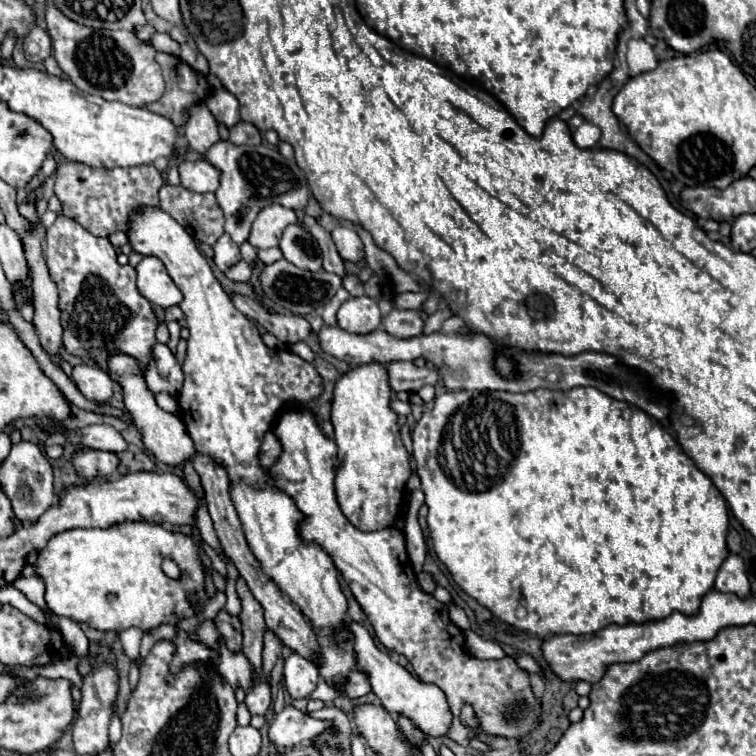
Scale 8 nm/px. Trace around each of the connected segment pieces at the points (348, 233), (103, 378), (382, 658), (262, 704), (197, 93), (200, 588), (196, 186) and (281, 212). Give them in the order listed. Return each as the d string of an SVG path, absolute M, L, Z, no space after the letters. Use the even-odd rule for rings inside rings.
M337 226L331 232L331 236L333 236L333 242L335 242L335 246L337 246L343 260L357 264L357 262L361 262L365 258L363 242L357 236L357 232L351 230L351 226Z
M77 364L71 372L71 380L77 384L85 398L95 402L109 402L113 394L113 380L107 372L99 370L97 366Z
M349 622L349 630L355 636L355 652L357 652L357 666L361 666L363 672L367 672L369 680L371 680L371 690L377 694L377 698L381 700L383 708L391 714L397 716L407 716L421 732L425 732L427 736L439 738L439 736L447 736L449 728L451 728L451 710L449 710L449 702L445 692L435 686L435 684L425 684L419 678L415 678L411 672L407 672L401 664L393 662L389 658L389 654L381 652L373 638L369 636L369 632L357 624L357 622Z
M261 674L261 680L259 680L259 676L255 676L255 686L247 694L245 704L247 704L249 712L251 712L251 716L265 716L265 712L271 706L271 688L267 684L265 674Z
M157 54L157 62L163 70L163 78L167 84L167 90L161 100L155 104L149 104L147 108L151 112L157 112L165 118L169 118L175 126L183 126L185 114L183 110L187 106L193 106L201 100L205 100L211 94L211 88L205 80L205 76L197 74L189 64L183 60L171 56L171 54Z
M123 522L115 528L73 528L53 536L47 546L41 550L35 566L25 568L25 576L39 574L45 578L45 600L47 608L57 616L67 616L75 622L85 622L95 630L123 632L127 628L139 628L143 632L157 628L161 624L177 624L183 618L195 616L209 604L205 590L207 572L199 558L199 546L191 536L165 530L159 524L147 522ZM163 560L173 560L179 566L181 576L177 580L165 576L161 564ZM191 598L197 600L197 606L191 604Z
M207 160L197 162L181 162L179 164L181 186L191 192L215 192L219 186L219 170L211 166Z
M279 204L267 206L255 218L253 228L251 228L251 234L249 234L249 242L257 250L275 248L275 246L279 246L279 240L283 236L283 230L289 224L297 224L297 222L299 222L299 218L297 218L295 210L283 208Z

